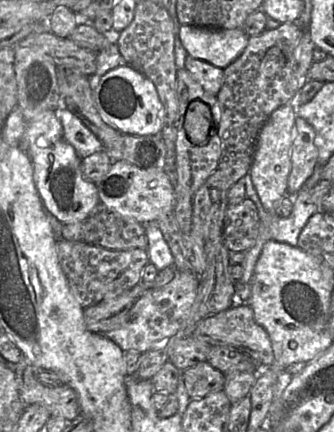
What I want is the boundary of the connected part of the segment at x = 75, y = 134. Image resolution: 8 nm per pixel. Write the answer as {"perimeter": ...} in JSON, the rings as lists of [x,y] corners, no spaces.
{"perimeter":[[[65,106],[58,107],[55,114],[63,126],[65,139],[74,147],[81,159],[105,150],[105,145],[100,139]]]}

